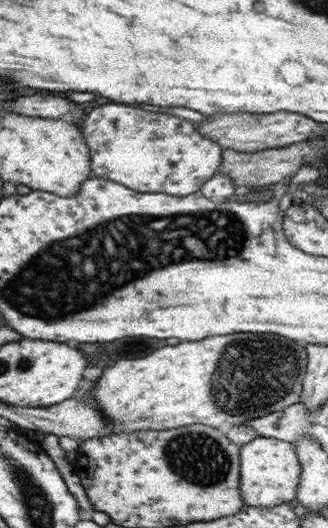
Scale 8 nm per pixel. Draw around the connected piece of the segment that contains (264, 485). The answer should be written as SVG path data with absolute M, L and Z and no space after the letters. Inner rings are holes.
M257 437L240 447L240 491L248 507L272 507L296 499L303 464L293 443Z

